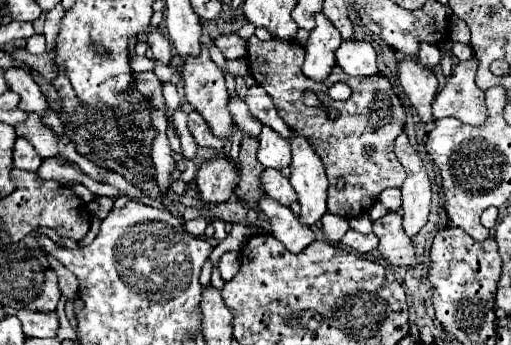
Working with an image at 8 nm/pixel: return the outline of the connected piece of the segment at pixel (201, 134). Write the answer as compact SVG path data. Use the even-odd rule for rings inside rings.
M193 110L193 112L189 114L189 130L191 130L197 146L209 146L209 148L217 148L217 150L223 148L221 138L217 138L217 136L211 132L211 128L207 126L207 122L203 120L203 116L201 116L197 110Z

